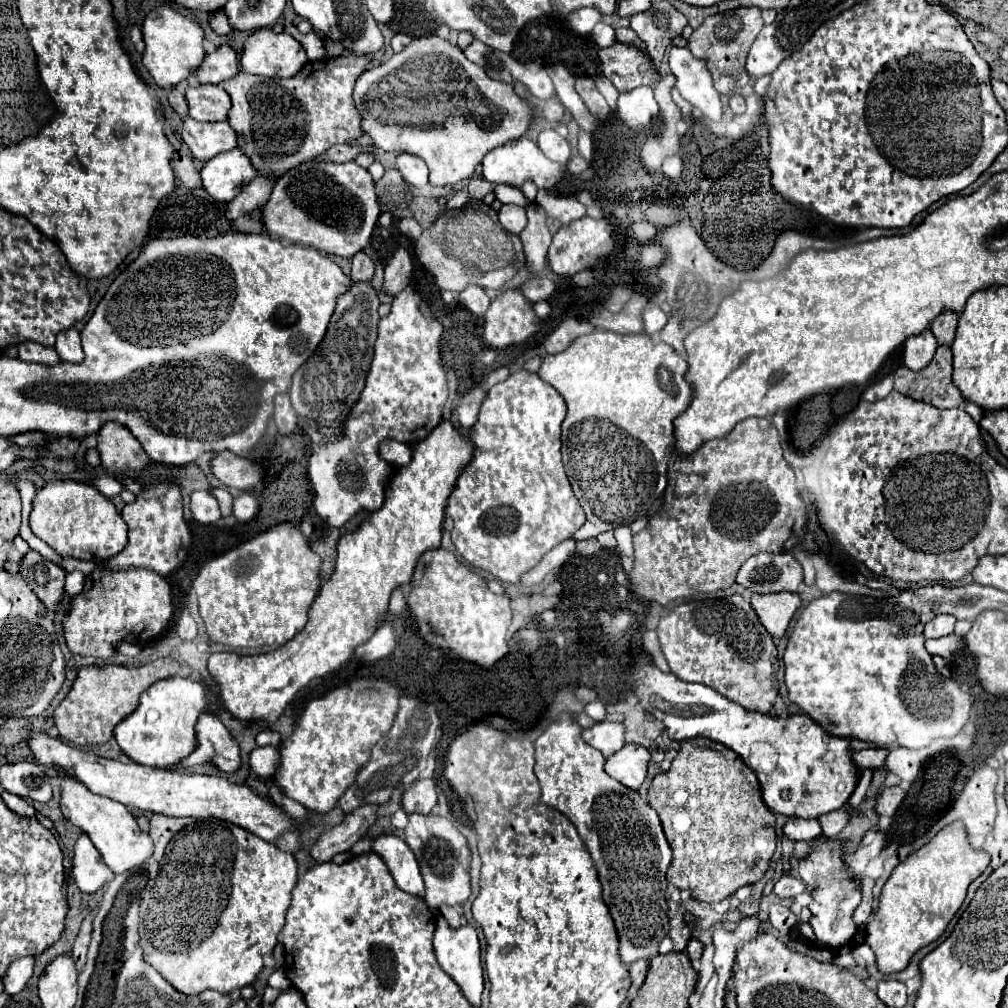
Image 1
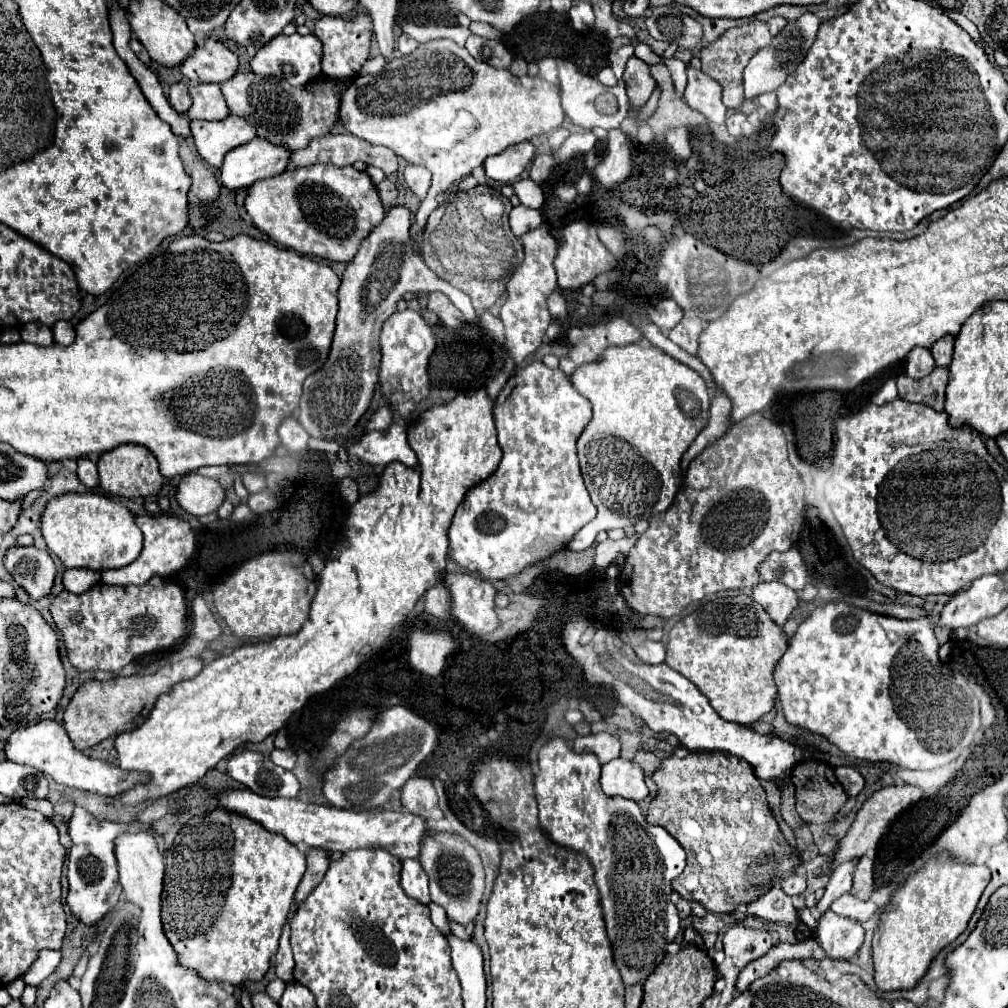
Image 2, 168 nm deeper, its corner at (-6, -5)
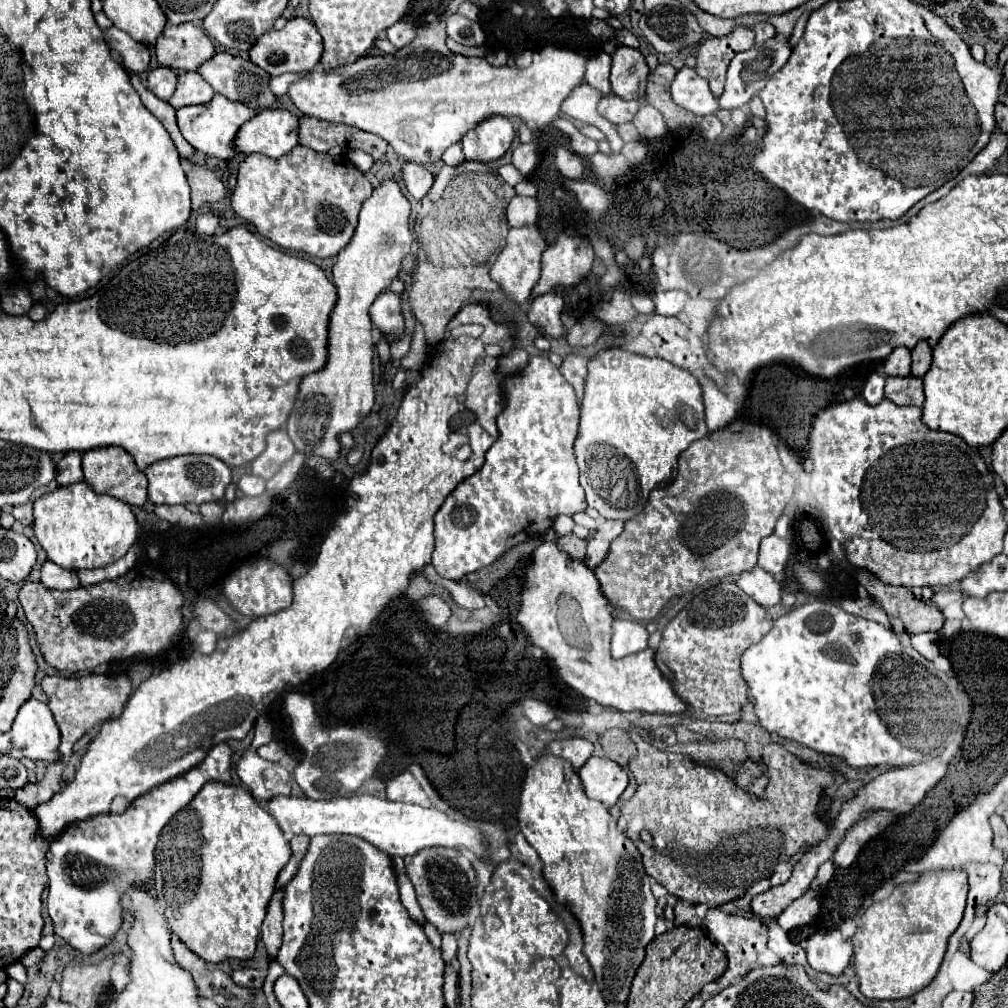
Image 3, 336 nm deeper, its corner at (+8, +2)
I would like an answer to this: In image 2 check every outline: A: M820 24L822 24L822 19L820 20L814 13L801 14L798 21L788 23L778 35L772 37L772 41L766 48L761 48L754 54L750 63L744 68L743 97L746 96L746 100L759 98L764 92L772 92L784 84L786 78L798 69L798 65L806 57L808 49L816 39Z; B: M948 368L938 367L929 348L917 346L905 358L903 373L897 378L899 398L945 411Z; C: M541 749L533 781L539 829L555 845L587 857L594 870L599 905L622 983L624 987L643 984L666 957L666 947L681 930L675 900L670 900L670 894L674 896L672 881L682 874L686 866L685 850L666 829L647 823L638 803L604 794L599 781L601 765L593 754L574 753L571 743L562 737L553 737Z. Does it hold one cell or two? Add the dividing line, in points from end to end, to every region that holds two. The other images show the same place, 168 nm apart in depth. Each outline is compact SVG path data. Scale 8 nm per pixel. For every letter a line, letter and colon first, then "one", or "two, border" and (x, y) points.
A: one
B: two, border (935, 365), (921, 378), (910, 377), (903, 373)
C: one

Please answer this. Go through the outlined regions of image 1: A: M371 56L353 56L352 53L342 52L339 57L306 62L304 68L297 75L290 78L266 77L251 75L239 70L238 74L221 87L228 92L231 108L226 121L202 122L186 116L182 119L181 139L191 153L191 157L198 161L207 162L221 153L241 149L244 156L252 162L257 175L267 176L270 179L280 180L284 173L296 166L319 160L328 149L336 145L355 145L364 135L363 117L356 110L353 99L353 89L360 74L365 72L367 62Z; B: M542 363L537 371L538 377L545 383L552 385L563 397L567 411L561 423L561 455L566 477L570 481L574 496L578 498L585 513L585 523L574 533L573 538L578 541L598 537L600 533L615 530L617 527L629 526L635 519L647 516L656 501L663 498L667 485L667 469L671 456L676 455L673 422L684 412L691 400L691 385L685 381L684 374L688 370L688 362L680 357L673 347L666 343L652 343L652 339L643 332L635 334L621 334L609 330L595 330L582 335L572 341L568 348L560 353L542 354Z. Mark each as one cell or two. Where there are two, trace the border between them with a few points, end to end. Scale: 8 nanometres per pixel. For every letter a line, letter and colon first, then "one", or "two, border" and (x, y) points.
A: two, border (227, 119), (229, 126), (235, 132), (237, 147)
B: one

